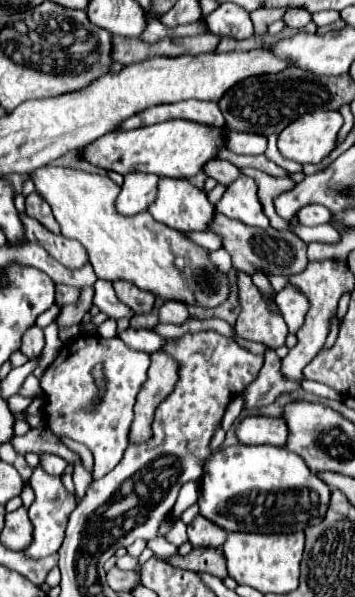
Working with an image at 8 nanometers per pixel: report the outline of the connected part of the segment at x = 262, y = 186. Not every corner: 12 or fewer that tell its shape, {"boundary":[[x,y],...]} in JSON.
{"boundary":[[254,168],[242,172],[256,180],[258,196],[270,226],[290,230],[278,216],[274,198],[296,186],[292,178],[274,178]]}

